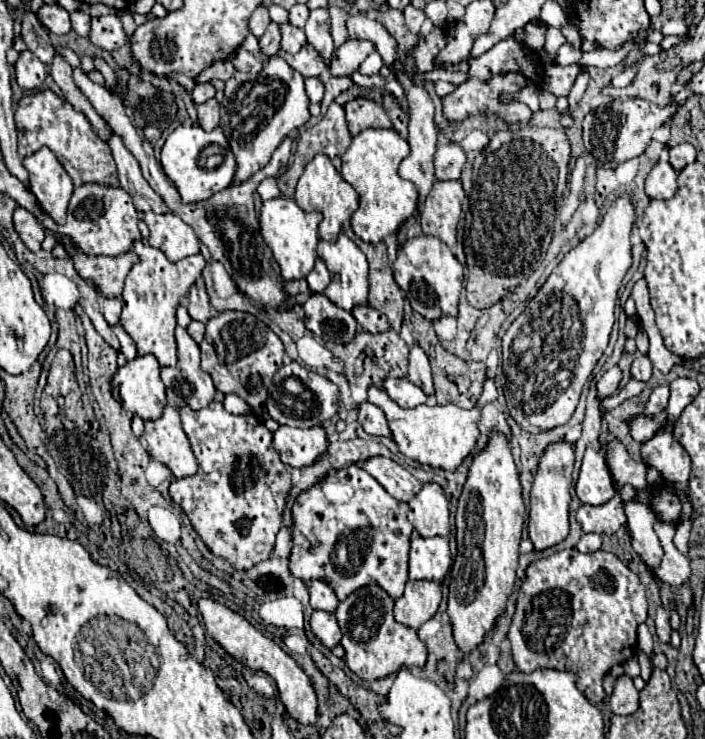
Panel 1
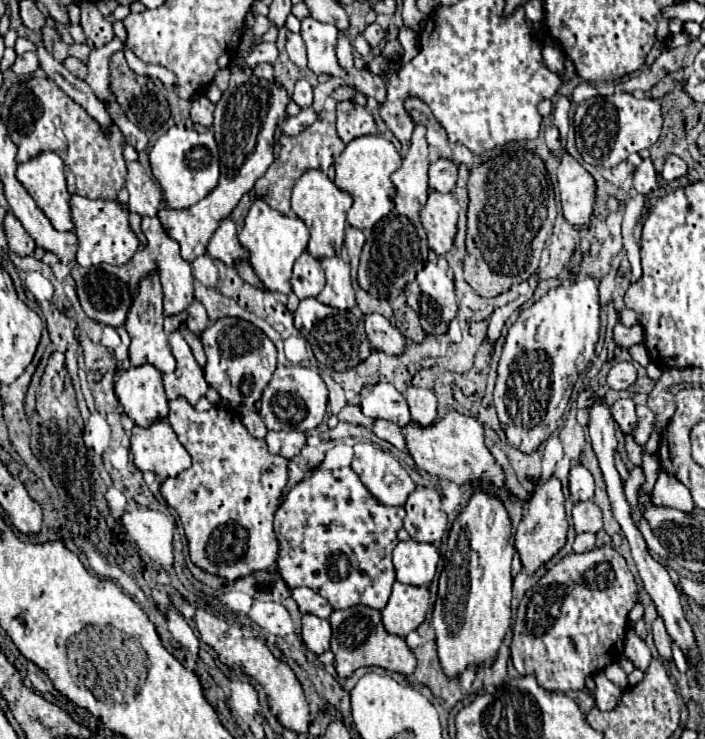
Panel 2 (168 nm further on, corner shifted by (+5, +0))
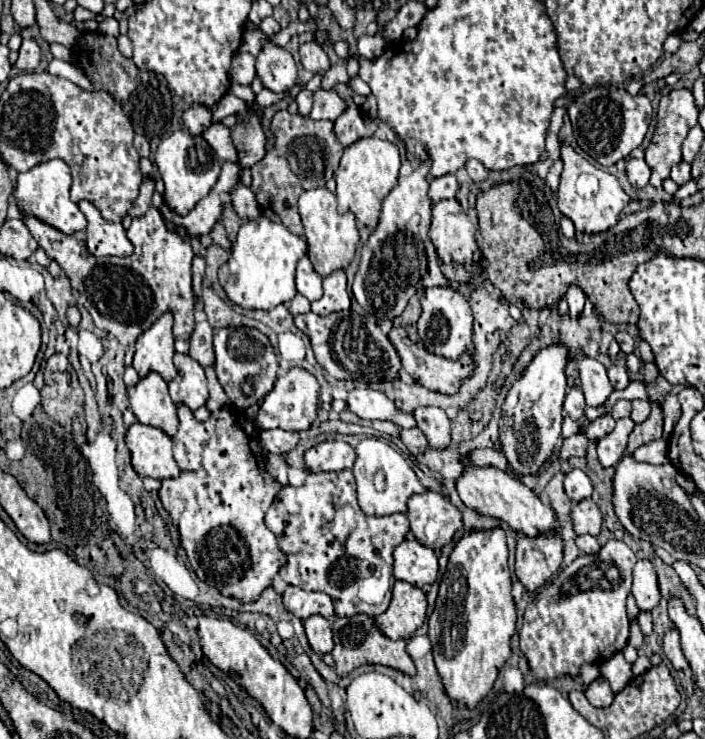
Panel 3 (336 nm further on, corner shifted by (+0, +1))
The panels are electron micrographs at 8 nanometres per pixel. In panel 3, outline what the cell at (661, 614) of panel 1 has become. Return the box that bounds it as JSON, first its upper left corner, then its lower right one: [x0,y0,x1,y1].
[662,629,688,669]

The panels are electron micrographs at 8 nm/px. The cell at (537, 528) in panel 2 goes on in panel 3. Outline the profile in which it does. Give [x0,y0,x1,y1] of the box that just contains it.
[516,529,562,591]

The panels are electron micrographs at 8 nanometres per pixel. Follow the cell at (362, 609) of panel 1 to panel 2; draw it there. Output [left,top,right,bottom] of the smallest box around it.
[329,606,417,678]

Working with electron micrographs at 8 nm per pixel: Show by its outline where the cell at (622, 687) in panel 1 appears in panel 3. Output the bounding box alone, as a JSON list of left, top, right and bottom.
[586,677,614,707]

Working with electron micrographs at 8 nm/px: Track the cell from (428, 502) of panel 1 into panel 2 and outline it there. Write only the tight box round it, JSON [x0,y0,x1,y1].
[405,486,447,542]

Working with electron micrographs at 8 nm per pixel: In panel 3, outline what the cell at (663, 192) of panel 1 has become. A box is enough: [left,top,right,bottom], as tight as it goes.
[626,159,650,189]

